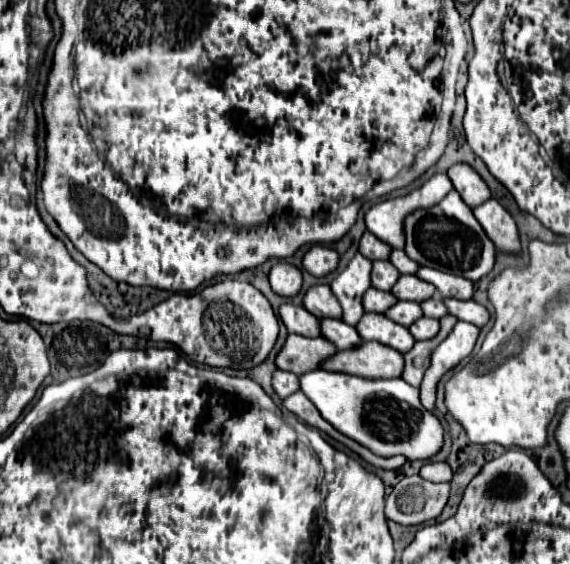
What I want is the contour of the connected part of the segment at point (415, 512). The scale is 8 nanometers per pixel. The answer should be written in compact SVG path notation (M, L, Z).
M406 476L386 496L386 518L404 526L438 518L448 492L448 484L434 484L420 476Z

